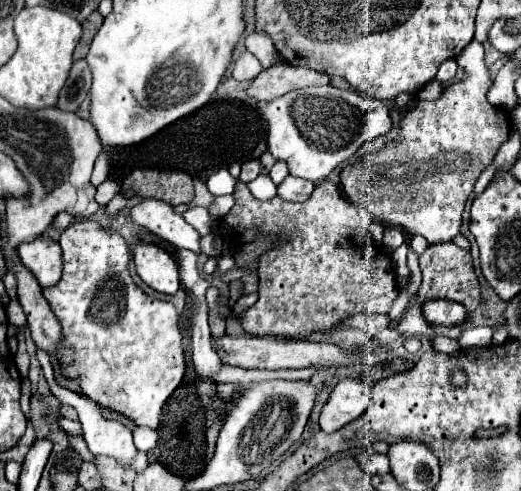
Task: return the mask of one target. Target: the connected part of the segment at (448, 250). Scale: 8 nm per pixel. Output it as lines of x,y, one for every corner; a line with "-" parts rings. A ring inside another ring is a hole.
451,241
429,245
421,253
419,265
421,265
421,271
423,271
423,285
419,289
419,299
417,299
419,305
427,303
429,299
453,299
453,301
465,305
467,311
477,309
477,305
481,303
481,289
479,289
477,275
473,271
469,251
457,247

